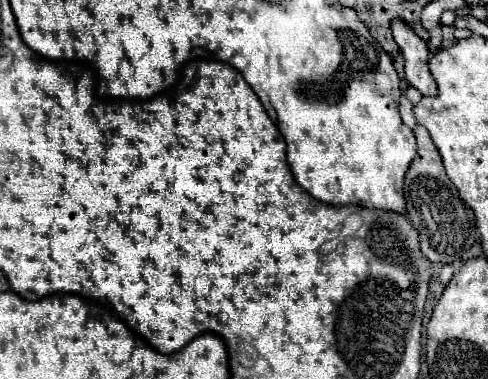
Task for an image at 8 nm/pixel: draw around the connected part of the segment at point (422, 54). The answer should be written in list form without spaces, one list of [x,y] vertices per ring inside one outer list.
[[[402,20],[392,22],[392,32],[394,40],[400,46],[400,52],[404,56],[404,68],[406,68],[406,80],[412,84],[416,90],[420,90],[422,96],[436,96],[438,86],[428,70],[428,58],[430,50],[424,40],[420,40],[414,30],[404,24]]]

